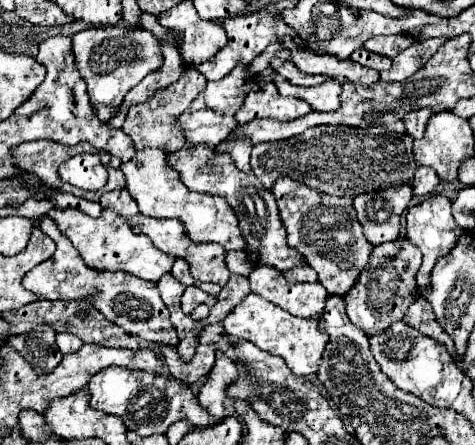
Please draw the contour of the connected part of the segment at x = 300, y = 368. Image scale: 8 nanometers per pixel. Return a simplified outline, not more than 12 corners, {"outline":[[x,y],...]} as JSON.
{"outline":[[258,294],[226,318],[230,336],[318,372],[328,334],[320,318],[296,318]]}

